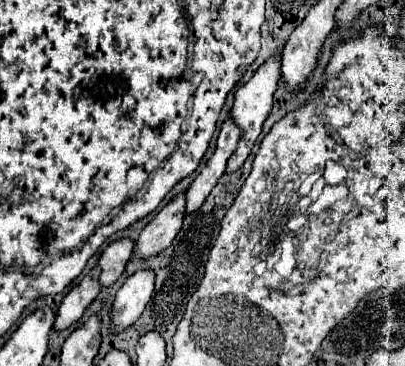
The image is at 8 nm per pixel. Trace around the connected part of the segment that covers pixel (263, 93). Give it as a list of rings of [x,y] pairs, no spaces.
[[[274,55],[272,59],[268,59],[268,63],[264,63],[264,67],[260,67],[254,73],[254,77],[246,85],[242,85],[242,89],[236,91],[236,99],[234,99],[234,107],[230,111],[230,119],[234,121],[236,127],[240,127],[240,141],[238,141],[236,151],[228,159],[226,173],[236,173],[242,167],[242,163],[246,161],[246,157],[250,155],[258,135],[262,133],[262,123],[266,121],[266,117],[272,109],[272,95],[276,91],[278,81],[280,81],[280,57]]]

